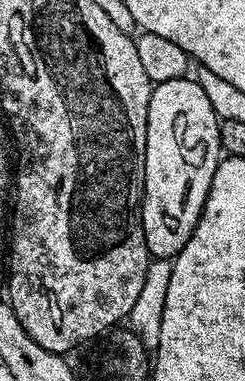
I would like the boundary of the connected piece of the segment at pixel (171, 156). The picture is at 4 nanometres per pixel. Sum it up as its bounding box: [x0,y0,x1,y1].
[143,76,221,259]

